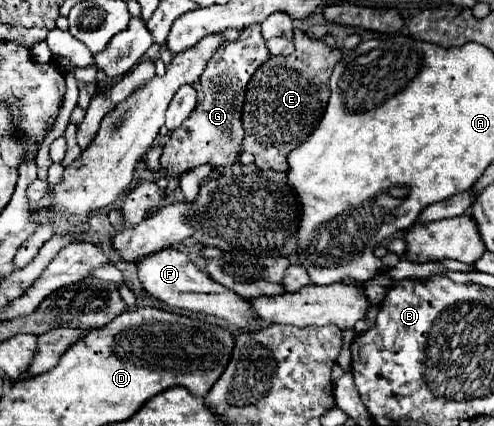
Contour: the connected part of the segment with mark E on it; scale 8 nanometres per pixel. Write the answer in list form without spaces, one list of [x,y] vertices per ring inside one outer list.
[[[295,30],[295,52],[291,56],[273,56],[255,72],[251,88],[247,90],[247,104],[243,108],[245,140],[243,150],[255,156],[259,170],[287,172],[287,152],[297,148],[319,124],[329,100],[329,76],[341,58],[341,50],[325,46],[321,40],[305,36]]]

